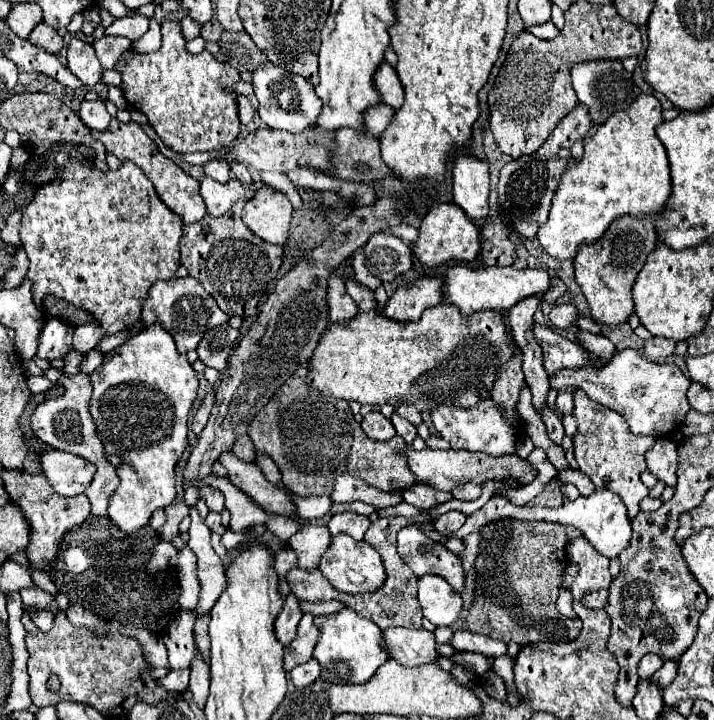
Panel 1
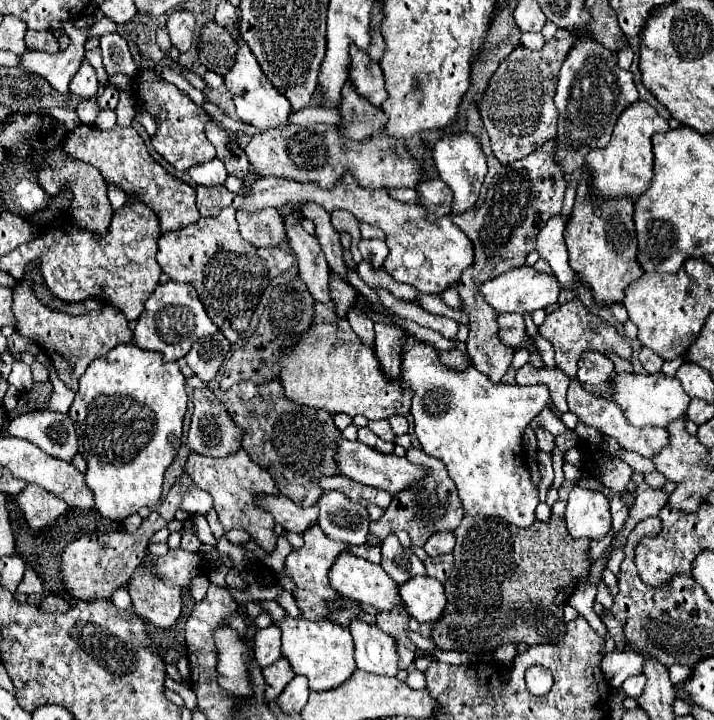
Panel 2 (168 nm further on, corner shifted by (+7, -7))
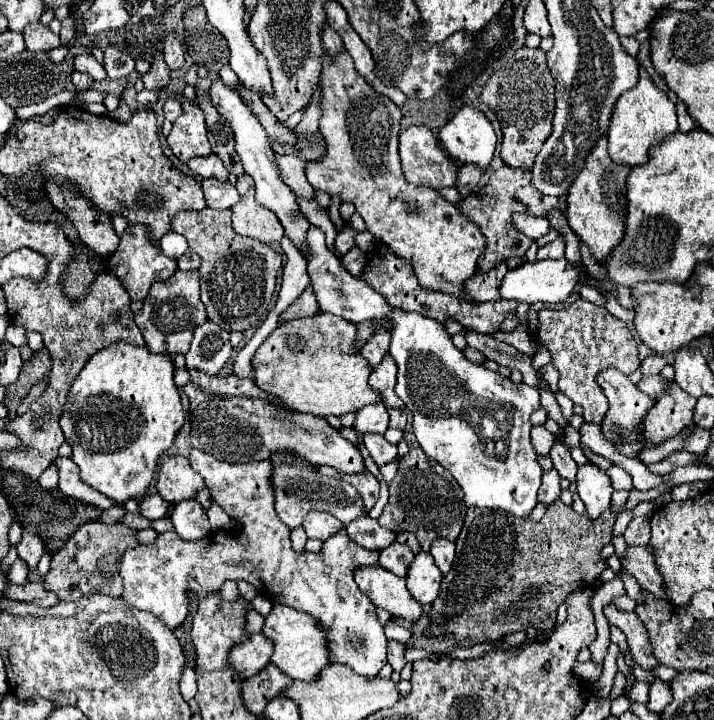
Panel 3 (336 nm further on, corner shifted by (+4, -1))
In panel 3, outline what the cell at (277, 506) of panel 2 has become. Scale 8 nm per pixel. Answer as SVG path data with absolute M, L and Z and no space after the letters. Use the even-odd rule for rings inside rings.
M311 511L303 521L303 529L307 537L319 541L327 541L327 537L333 537L343 527L345 525L337 517L331 517L331 513L319 513L319 511Z

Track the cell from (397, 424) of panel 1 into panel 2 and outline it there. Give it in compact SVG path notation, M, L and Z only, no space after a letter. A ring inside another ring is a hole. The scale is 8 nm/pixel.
M370 421L368 427L370 427L370 429L372 429L380 439L390 441L390 443L396 441L396 435L394 435L394 431L392 431L392 427L390 427L388 421Z

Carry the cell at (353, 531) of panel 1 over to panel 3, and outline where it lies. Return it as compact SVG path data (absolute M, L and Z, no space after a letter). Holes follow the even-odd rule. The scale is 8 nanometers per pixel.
M273 465L271 473L271 483L273 483L273 493L275 493L275 509L281 521L289 527L295 529L303 523L309 511L327 511L341 519L345 525L351 523L353 519L365 515L363 513L363 503L355 487L341 479L331 479L323 477L317 469L311 467L297 467L297 465Z

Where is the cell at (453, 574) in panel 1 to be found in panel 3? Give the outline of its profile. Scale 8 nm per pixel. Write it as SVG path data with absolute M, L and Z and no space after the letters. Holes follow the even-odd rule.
M395 541L389 547L381 549L381 553L379 553L379 567L395 573L397 577L405 577L413 557L415 555L411 553L411 549L407 549L407 545L401 545L401 543Z

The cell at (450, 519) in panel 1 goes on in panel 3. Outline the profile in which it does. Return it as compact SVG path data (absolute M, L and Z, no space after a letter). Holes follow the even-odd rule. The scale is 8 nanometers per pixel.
M435 539L431 545L431 555L439 571L445 575L451 569L451 563L455 559L455 543L451 543L449 539Z

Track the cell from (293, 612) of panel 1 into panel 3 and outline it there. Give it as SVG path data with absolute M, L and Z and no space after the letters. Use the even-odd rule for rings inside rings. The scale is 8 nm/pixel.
M257 633L243 641L243 645L231 649L231 669L235 669L237 677L249 679L269 665L271 649L271 641L267 641L263 633Z

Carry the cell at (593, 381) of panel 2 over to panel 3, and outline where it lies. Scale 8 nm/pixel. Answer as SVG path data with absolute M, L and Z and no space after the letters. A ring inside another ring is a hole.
M607 369L607 371L603 371L603 373L597 377L597 383L601 385L603 393L605 393L607 399L609 399L607 417L601 421L601 431L603 431L605 439L607 439L609 443L613 443L613 445L615 445L615 441L631 441L631 443L637 443L637 445L647 447L645 431L643 431L641 427L643 427L643 417L649 413L649 409L655 405L655 401L651 401L651 397L647 397L645 393L641 393L641 391L629 381L629 377L625 377L625 375L619 373L617 369Z

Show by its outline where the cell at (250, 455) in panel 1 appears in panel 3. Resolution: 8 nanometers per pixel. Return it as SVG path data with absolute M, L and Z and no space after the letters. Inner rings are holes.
M193 449L189 455L191 467L205 479L205 485L209 487L213 502L220 505L230 518L237 520L243 529L235 533L221 533L215 537L203 537L199 541L183 541L175 531L159 533L157 539L149 545L137 545L133 549L127 549L121 561L121 577L123 577L123 599L141 611L153 613L157 619L161 619L169 629L179 627L189 611L189 593L195 593L199 597L207 597L211 593L217 593L221 585L227 579L233 581L249 581L261 595L271 597L271 601L287 607L295 607L297 611L305 611L313 615L325 629L327 629L327 645L331 645L331 663L349 665L355 673L361 673L365 677L375 677L377 671L387 663L387 637L383 633L383 625L379 623L375 615L375 605L359 591L353 571L363 565L377 565L379 553L367 551L353 543L345 531L333 535L325 541L323 549L319 553L297 553L293 551L289 543L289 529L279 521L275 509L273 509L273 491L271 491L271 463L269 461L257 461L257 463L245 463L245 465L231 465L225 461L217 461L215 457Z

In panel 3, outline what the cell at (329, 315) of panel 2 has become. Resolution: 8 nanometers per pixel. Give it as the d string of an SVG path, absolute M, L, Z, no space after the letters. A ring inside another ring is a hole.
M311 285L307 287L307 293L305 295L299 295L281 315L279 319L281 321L289 321L289 319L297 319L297 317L309 317L309 315L315 315L319 313L319 305L315 301L315 295L313 295L313 289Z

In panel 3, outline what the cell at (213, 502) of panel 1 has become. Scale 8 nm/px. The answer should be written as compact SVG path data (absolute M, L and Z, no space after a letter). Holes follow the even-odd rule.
M163 455L159 459L155 487L157 487L157 493L165 501L177 503L183 499L191 499L197 489L205 487L205 481L203 481L203 477L199 477L197 471L191 469L191 465L185 457Z

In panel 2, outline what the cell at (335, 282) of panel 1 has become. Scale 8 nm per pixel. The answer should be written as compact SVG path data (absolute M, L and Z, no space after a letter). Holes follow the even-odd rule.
M284 215L286 223L286 233L288 233L288 243L292 247L292 253L298 259L298 275L306 283L310 295L318 303L328 303L330 301L330 291L328 291L328 279L330 279L330 267L324 259L324 253L318 245L318 239L314 235L308 235L300 227L302 215Z

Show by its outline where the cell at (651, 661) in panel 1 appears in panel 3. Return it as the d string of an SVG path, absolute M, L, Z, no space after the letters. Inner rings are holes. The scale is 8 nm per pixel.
M637 681L633 685L633 689L629 691L629 699L635 701L635 703L647 703L647 699L649 699L649 685L643 683L643 681Z

